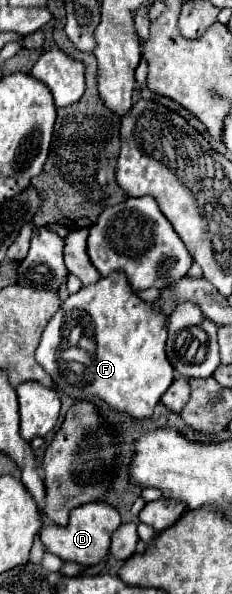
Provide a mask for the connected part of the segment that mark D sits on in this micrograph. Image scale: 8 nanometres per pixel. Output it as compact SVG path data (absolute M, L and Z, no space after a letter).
M90 502L74 508L66 526L44 524L40 530L40 540L44 542L46 552L62 558L64 562L76 562L82 566L98 564L110 548L110 536L120 526L120 514L114 506L106 502Z

